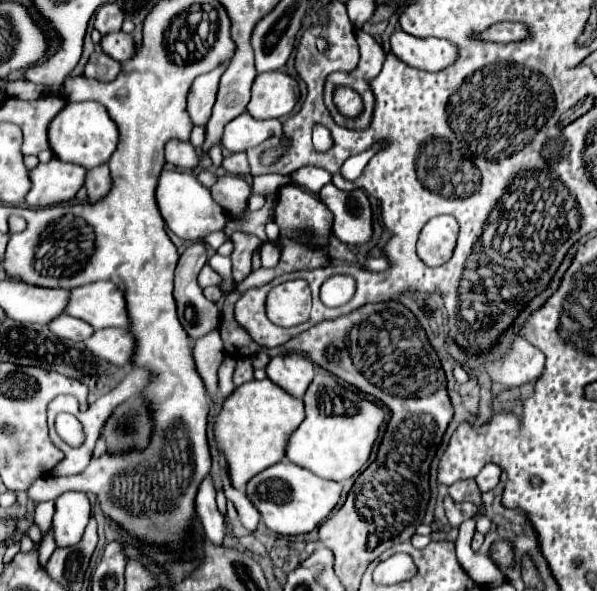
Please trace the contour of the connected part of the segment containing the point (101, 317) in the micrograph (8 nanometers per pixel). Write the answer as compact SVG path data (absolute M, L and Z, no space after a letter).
M93 282L69 290L65 310L69 316L89 322L95 330L129 324L123 292L113 282Z

